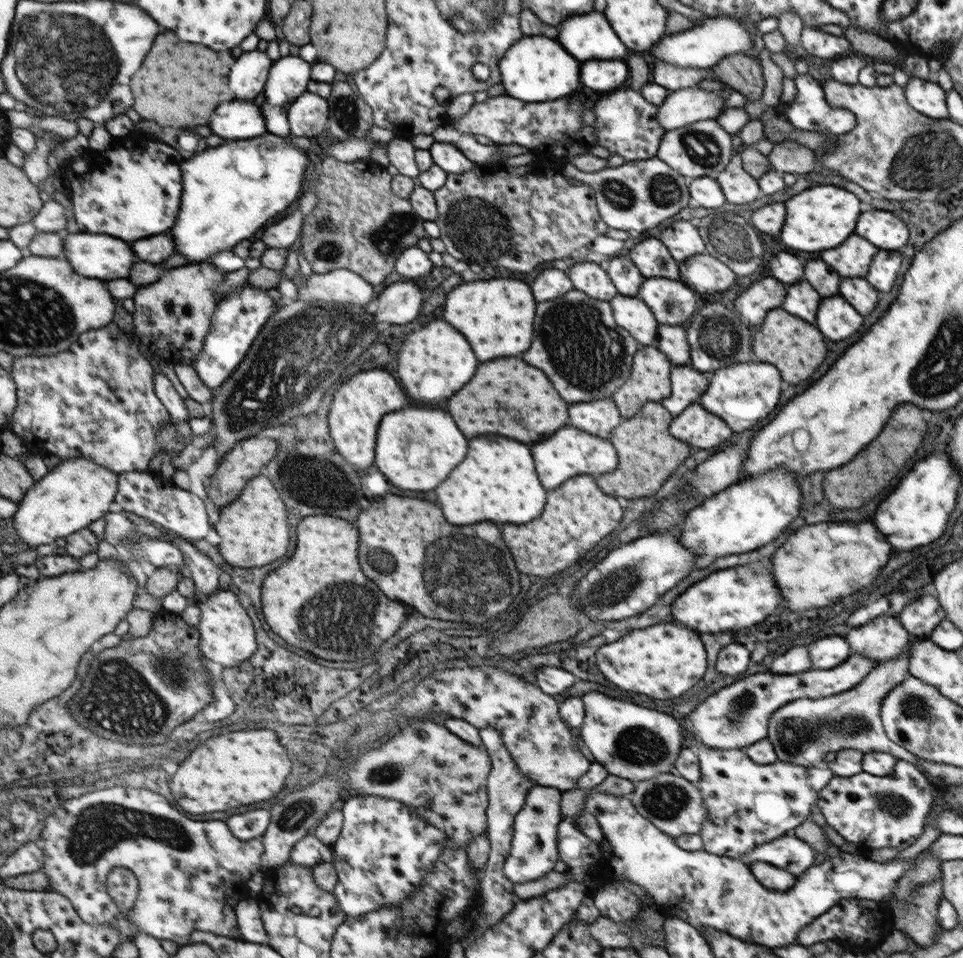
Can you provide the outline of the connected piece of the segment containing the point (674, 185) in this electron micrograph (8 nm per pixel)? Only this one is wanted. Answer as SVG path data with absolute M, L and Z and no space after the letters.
M657 156L648 160L626 161L623 166L616 168L606 167L604 170L593 173L578 171L574 165L566 162L563 167L559 168L559 171L567 178L575 178L592 187L600 216L610 228L616 228L616 230L644 232L644 230L656 228L660 222L668 220L674 214L678 214L684 206L687 207L689 204L688 198L691 198L689 186L686 184L686 177L670 168L668 164L662 162Z

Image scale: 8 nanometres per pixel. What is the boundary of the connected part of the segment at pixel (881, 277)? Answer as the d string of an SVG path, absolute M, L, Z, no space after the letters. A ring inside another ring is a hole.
M880 250L872 260L872 266L870 266L866 280L877 291L888 292L894 286L900 268L902 268L901 252L898 254L894 250Z

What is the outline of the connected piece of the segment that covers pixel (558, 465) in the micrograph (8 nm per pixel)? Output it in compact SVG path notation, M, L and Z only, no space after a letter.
M570 426L560 428L548 440L532 446L530 450L532 450L532 456L534 456L538 478L540 478L542 486L546 490L558 488L562 482L566 482L572 476L580 476L580 474L604 474L604 472L616 470L616 466L618 466L616 450L614 450L614 446L608 440L596 438L592 434L586 434L586 432L570 428Z

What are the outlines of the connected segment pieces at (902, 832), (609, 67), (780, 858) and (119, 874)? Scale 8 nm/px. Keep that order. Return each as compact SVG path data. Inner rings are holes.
M898 759L893 772L886 775L872 775L867 773L854 774L852 777L834 777L819 792L817 806L820 808L828 826L844 840L858 846L858 854L867 857L867 852L878 848L897 848L902 851L916 842L925 831L927 814L933 810L935 784L931 778L926 778L910 762Z
M592 60L580 66L580 82L582 88L588 86L589 96L608 93L628 80L628 70L628 66L620 60Z
M789 833L745 852L738 860L748 866L756 861L768 863L797 877L814 865L816 856L817 852L804 839Z
M116 868L108 878L108 891L110 891L114 901L120 906L120 912L126 916L126 912L134 908L139 891L136 875L127 868Z

